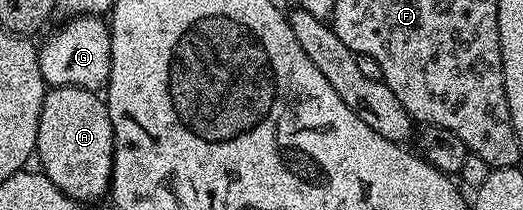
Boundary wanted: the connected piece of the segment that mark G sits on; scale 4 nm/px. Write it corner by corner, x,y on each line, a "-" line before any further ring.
75,16
65,23
38,48
38,65
43,80
55,88
101,89
110,79
112,62
107,21
102,16

